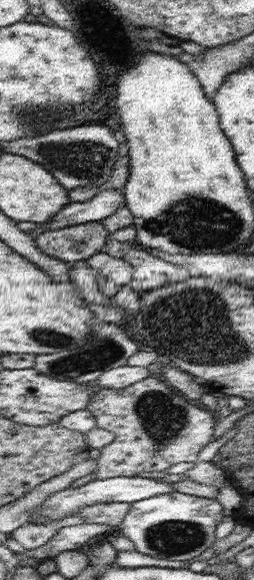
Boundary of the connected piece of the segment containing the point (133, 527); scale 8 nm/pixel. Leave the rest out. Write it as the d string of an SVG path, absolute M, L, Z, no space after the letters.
M182 492L151 496L130 503L119 532L127 537L135 550L167 560L191 560L203 554L216 540L217 525L223 520L224 510L215 498L203 498Z

